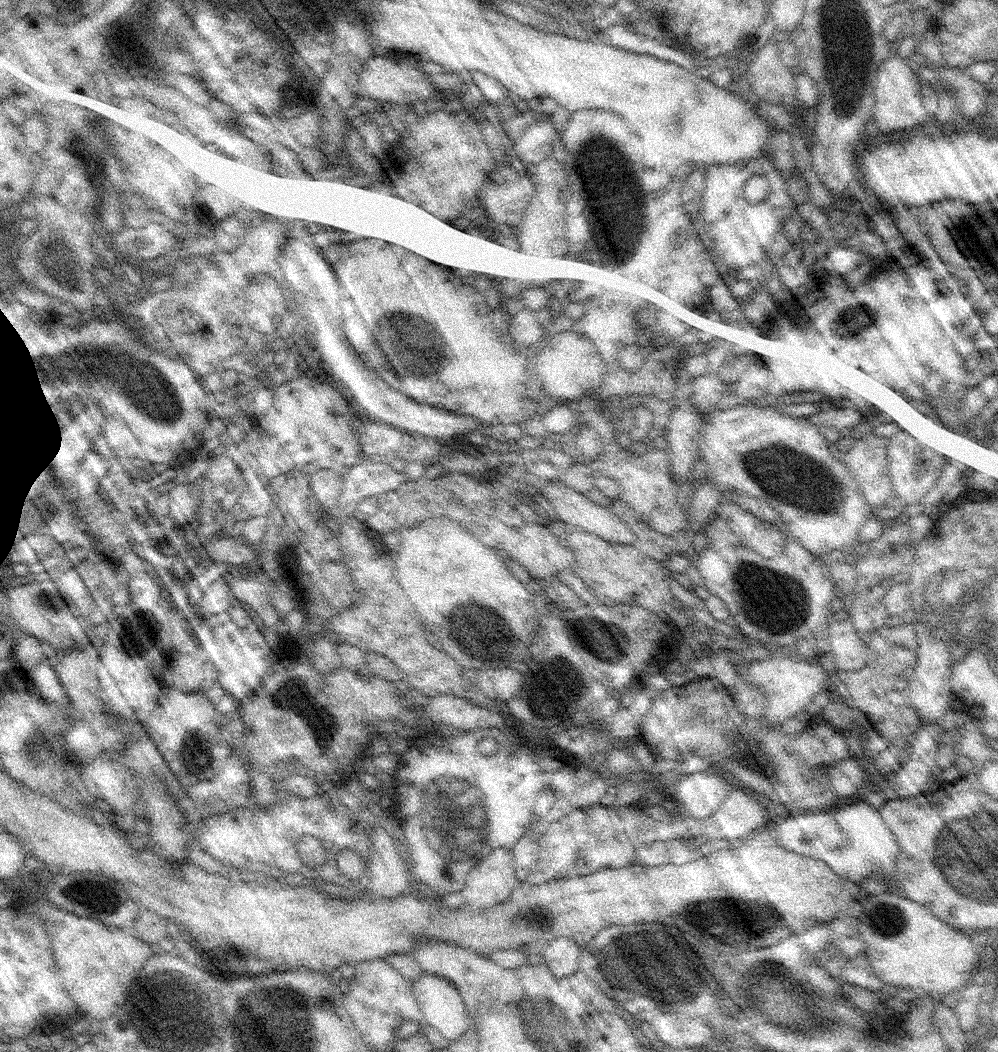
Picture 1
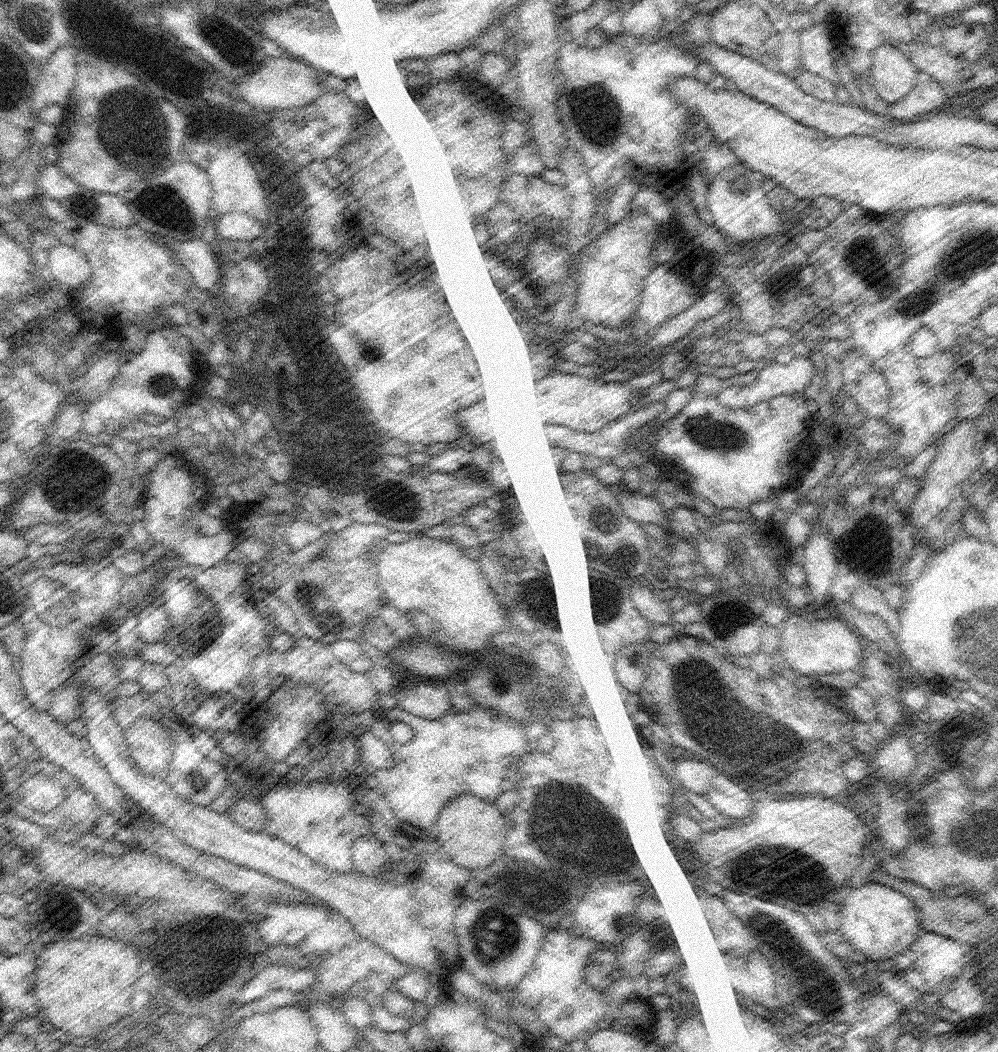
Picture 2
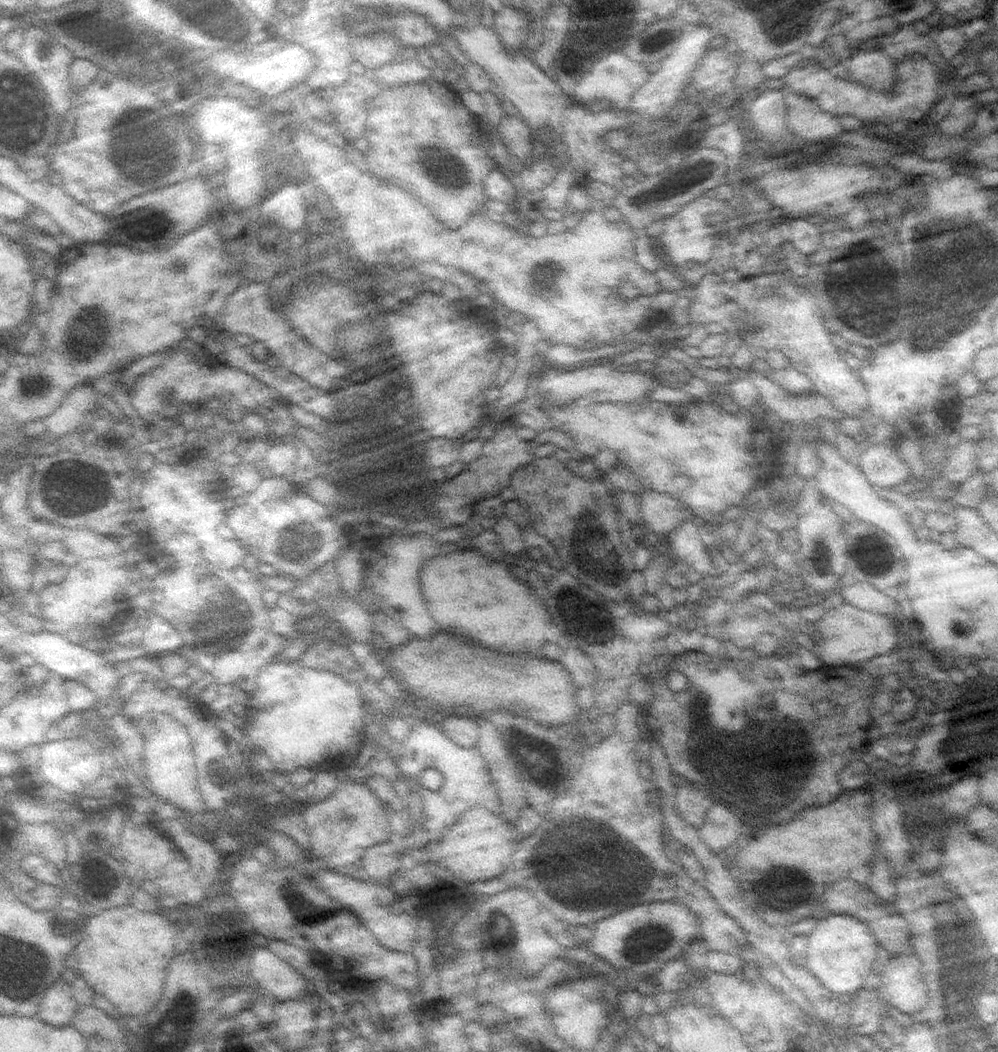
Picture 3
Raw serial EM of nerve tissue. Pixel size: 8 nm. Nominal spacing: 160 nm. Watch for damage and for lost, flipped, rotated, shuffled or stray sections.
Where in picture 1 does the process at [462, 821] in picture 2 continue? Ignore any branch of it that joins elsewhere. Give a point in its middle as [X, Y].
[496, 879]

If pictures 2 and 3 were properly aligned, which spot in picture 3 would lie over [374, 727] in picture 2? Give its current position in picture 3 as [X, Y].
[398, 741]

